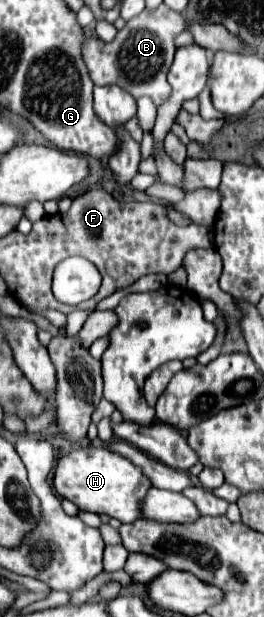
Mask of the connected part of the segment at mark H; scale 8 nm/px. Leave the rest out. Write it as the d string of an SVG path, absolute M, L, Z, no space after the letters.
M76 447L62 455L54 469L54 489L62 499L78 505L80 511L114 517L120 523L132 523L140 517L140 499L150 489L148 479L128 459L104 447Z

